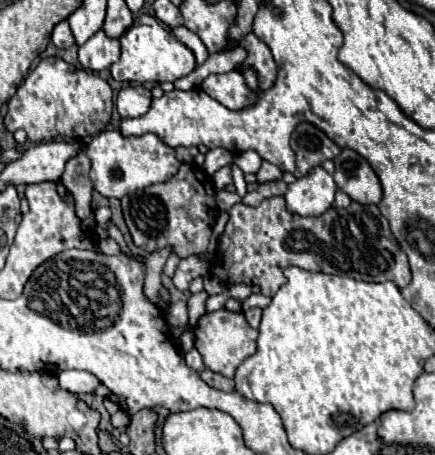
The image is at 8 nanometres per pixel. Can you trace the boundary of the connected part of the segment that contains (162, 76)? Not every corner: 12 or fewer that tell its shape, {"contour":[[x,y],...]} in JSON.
{"contour":[[155,18],[119,38],[115,80],[175,82],[193,52]]}

